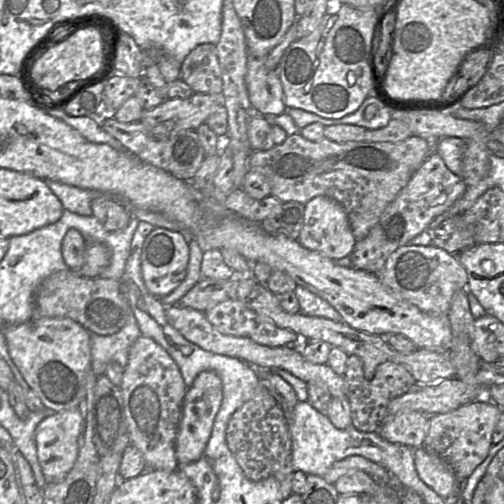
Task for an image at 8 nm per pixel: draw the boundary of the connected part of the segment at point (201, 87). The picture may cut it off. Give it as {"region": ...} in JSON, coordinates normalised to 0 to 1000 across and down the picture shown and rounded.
{"region":[[[399,87],[383,97],[357,135],[357,155],[385,185],[440,185],[440,147],[429,89]]]}

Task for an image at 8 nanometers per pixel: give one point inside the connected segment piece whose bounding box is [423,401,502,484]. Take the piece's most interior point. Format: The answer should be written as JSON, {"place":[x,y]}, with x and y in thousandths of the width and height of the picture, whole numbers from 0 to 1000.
{"place":[919,867]}

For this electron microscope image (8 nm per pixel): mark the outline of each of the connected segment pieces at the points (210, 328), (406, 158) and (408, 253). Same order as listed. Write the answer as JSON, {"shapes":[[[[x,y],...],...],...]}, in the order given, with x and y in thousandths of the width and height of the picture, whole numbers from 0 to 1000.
{"shapes":[[[[353,605],[329,609],[333,639],[355,657],[373,677],[407,696],[474,712],[496,726],[514,726],[522,734],[552,738],[565,734],[603,756],[639,756],[661,790],[687,786],[683,746],[667,742],[651,722],[621,722],[587,696],[581,687],[532,688],[502,679],[494,671],[464,669],[435,659],[409,631],[407,621],[371,613]]],[[[595,264],[571,270],[556,288],[536,298],[500,300],[496,337],[522,345],[538,369],[538,387],[560,403],[591,401],[607,407],[627,389],[649,389],[673,401],[685,415],[706,480],[722,474],[752,438],[764,413],[808,367],[819,345],[851,310],[851,286],[829,270],[813,270],[794,282],[710,282],[669,284],[649,274],[613,280]]],[[[806,486],[768,512],[762,530],[742,542],[778,577],[800,593],[853,623],[887,625],[899,585],[925,573],[925,534],[901,504],[865,488]]]]}

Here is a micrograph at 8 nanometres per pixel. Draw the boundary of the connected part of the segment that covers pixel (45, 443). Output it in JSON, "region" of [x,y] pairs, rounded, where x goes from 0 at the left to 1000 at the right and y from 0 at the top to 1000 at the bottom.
{"region":[[[157,812],[111,817],[71,847],[75,915],[93,960],[129,950],[155,903],[155,865],[163,841]]]}

